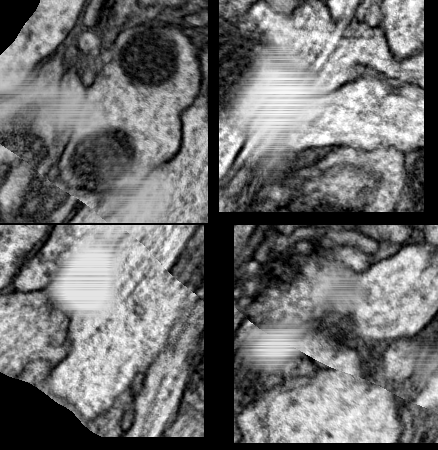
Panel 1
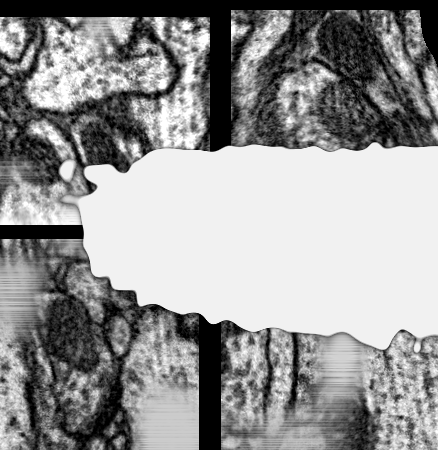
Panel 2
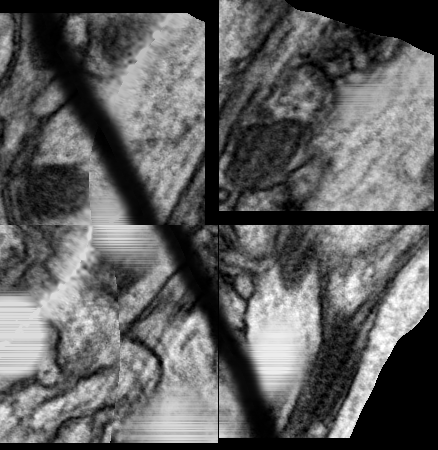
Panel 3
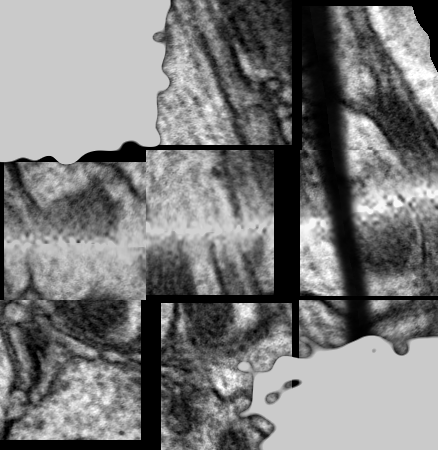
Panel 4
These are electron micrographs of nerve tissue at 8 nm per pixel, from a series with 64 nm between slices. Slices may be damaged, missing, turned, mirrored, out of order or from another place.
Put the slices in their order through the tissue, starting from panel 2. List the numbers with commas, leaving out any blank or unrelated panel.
2, 3, 4, 1

